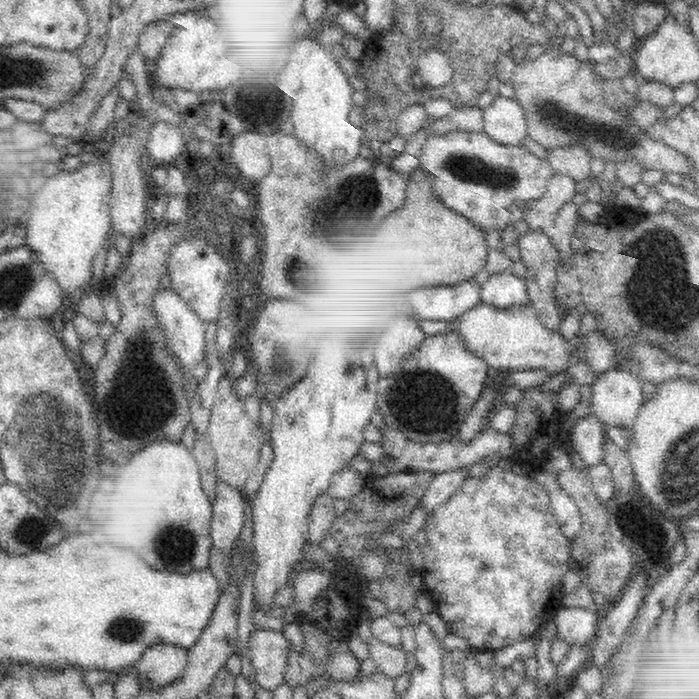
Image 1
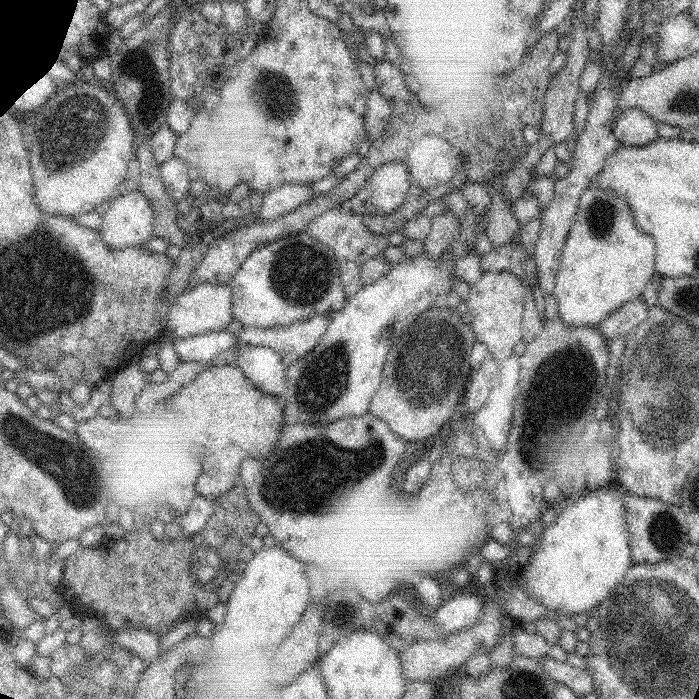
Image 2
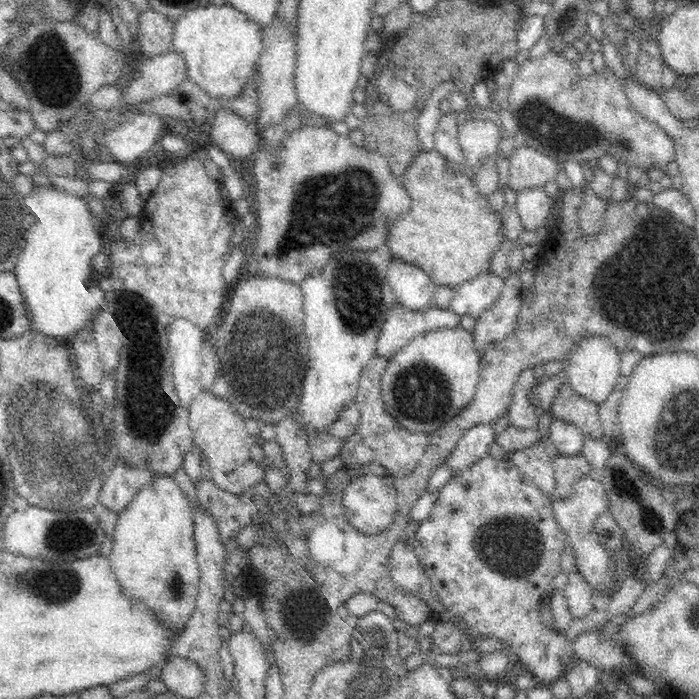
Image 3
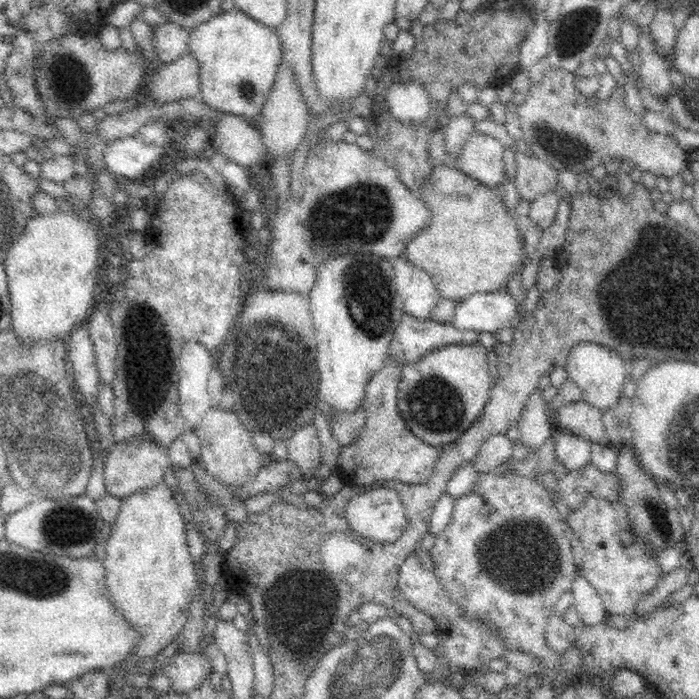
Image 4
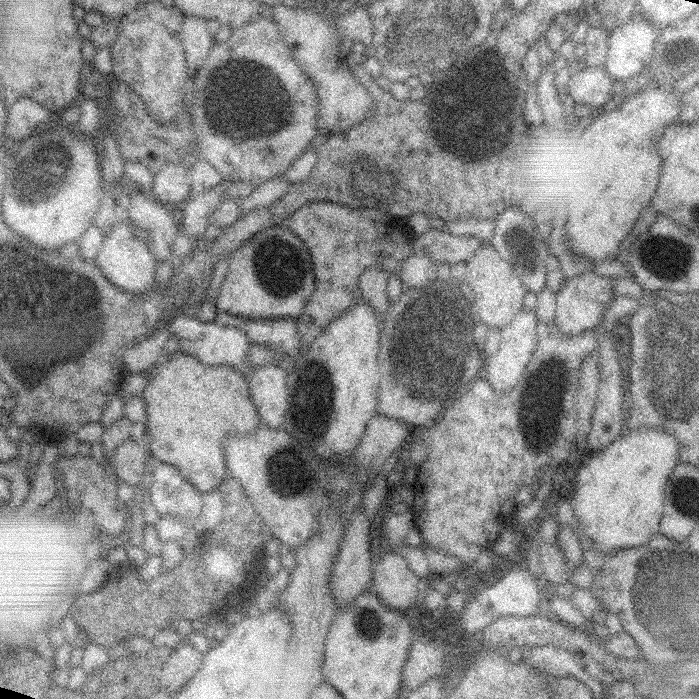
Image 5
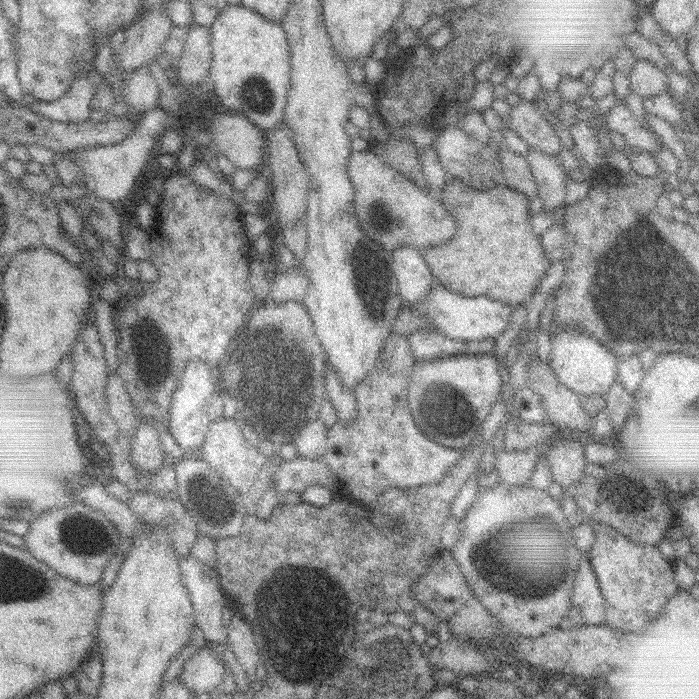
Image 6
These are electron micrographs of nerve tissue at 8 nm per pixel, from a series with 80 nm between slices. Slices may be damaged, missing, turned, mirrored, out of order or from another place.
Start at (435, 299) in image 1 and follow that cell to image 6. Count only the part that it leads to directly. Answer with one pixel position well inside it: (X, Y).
(414, 279)

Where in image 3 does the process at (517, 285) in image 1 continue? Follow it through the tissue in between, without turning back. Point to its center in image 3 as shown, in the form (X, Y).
(474, 299)

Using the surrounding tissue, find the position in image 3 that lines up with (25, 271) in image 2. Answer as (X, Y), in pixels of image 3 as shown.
(672, 291)

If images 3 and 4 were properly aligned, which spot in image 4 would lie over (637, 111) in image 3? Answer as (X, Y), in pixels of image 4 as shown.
(645, 121)

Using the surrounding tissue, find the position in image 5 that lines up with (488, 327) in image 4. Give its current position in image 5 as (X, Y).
(210, 330)

